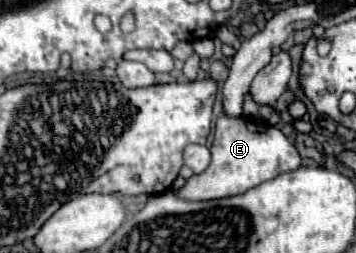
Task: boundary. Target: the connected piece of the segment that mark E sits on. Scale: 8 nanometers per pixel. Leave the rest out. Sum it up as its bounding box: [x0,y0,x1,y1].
[175,117,301,199]

